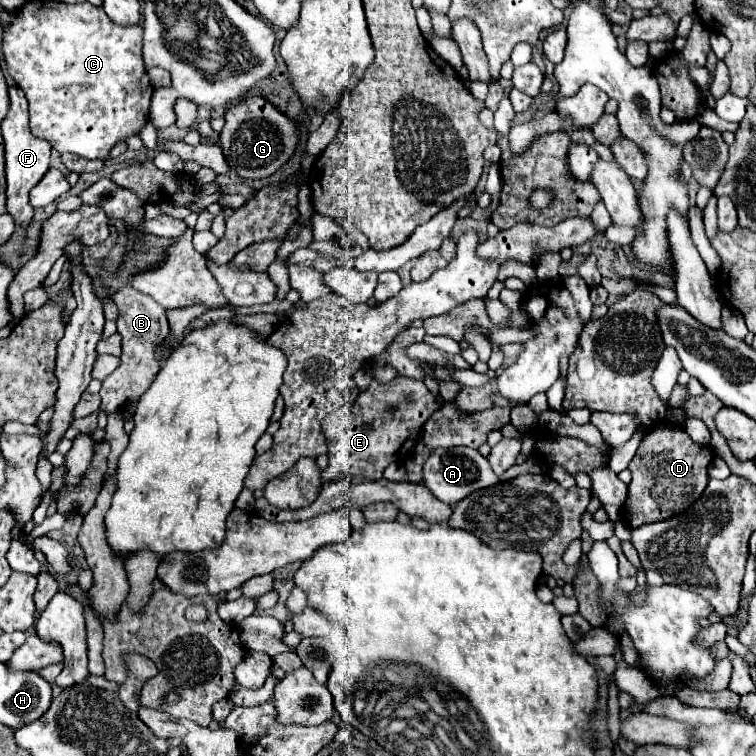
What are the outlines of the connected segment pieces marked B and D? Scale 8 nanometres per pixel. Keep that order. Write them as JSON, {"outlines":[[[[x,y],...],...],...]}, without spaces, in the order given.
{"outlines":[[[[124,287],[124,289],[116,291],[112,295],[112,299],[120,311],[116,325],[118,325],[118,333],[122,335],[122,355],[120,355],[118,369],[102,381],[100,409],[104,409],[106,413],[122,409],[128,401],[138,399],[150,387],[150,383],[154,381],[154,377],[162,365],[156,359],[154,349],[162,339],[166,339],[166,335],[170,331],[168,319],[166,319],[166,309],[160,303],[156,303],[154,299],[150,299],[148,295],[144,295],[132,287]]],[[[662,421],[652,427],[628,465],[632,483],[628,485],[628,499],[622,507],[622,519],[636,529],[640,525],[660,523],[682,513],[702,495],[708,483],[708,465],[712,459],[712,449],[708,445],[694,443],[680,425]]]]}

